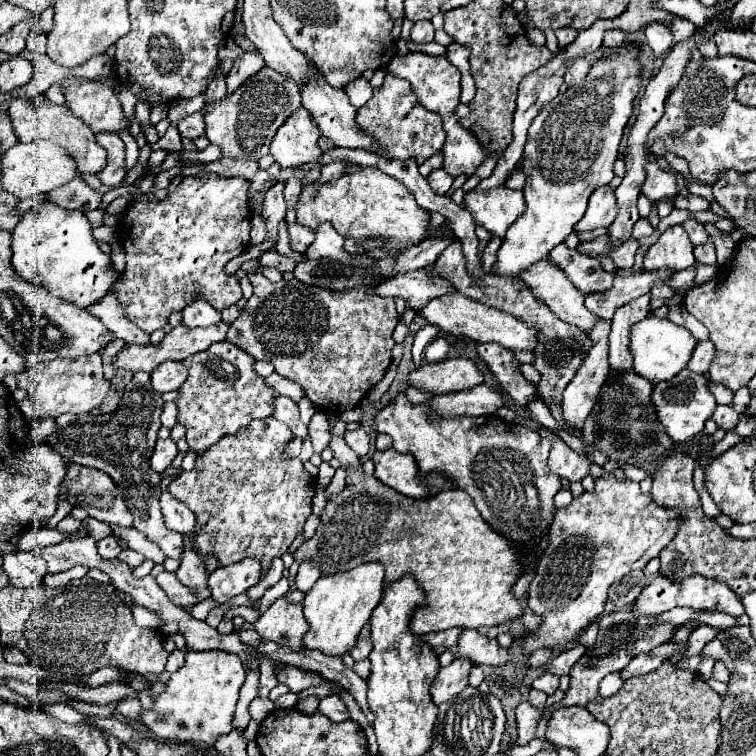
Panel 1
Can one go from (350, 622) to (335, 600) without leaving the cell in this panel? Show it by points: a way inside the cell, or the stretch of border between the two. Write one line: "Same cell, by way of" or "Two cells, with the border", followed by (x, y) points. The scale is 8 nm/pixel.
Same cell, by way of (347, 619)

